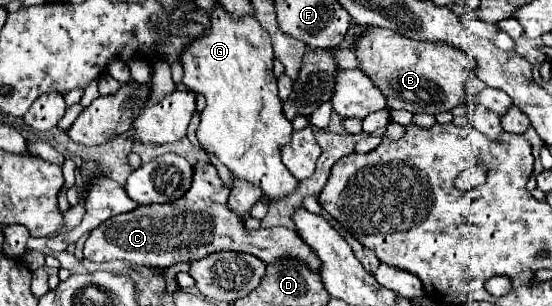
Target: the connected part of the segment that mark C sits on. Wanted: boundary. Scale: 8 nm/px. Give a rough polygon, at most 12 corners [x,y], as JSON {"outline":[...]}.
{"outline":[[208,161],[174,203],[96,227],[90,261],[166,269],[218,251],[264,263],[318,255],[286,227],[246,231]]}

